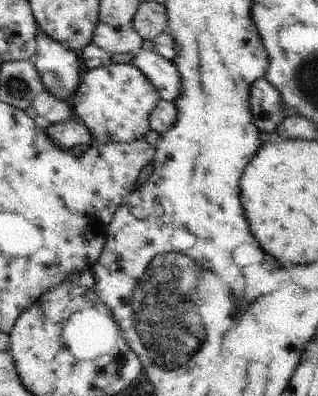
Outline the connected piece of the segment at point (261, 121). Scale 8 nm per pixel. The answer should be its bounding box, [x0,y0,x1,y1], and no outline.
[250,78,290,135]

